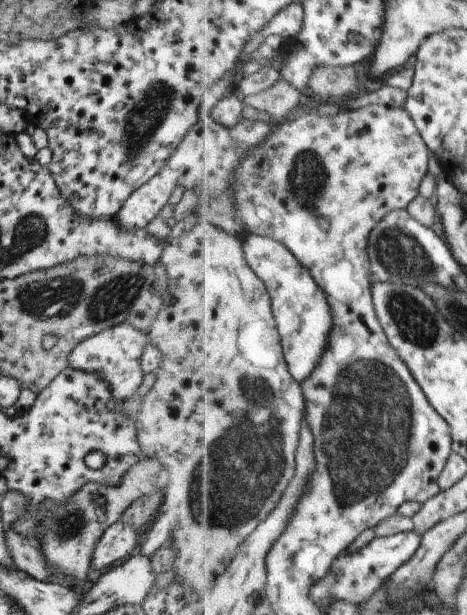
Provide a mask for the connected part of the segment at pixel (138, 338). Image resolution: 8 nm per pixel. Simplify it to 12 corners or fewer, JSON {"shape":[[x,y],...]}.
{"shape":[[118,324],[77,344],[70,367],[136,394],[149,336]]}

